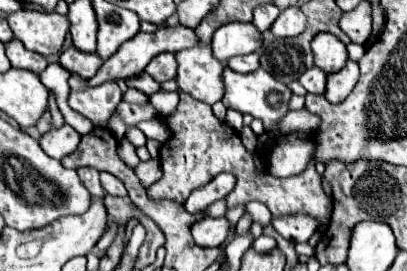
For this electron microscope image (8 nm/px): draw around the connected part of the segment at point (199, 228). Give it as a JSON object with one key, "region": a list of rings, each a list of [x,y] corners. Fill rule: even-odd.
{"region":[[[208,216],[202,222],[196,222],[192,226],[192,236],[194,236],[198,246],[214,248],[214,246],[224,244],[224,240],[228,238],[230,228],[232,228],[232,224],[226,216],[220,216],[220,218],[210,218]]]}

